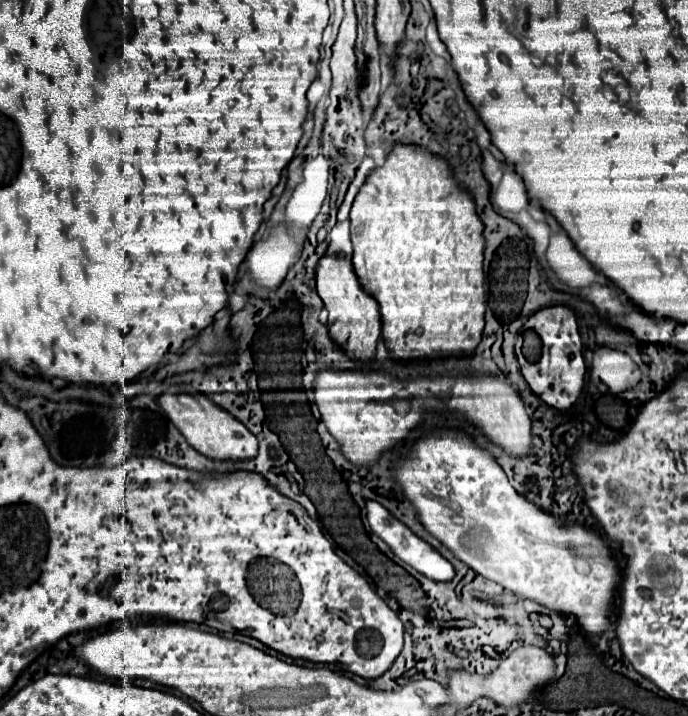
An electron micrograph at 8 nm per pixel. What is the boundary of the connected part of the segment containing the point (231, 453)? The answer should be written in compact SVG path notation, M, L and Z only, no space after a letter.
M162 395L158 399L160 407L166 411L168 419L180 429L186 441L204 457L214 461L244 461L252 459L258 453L258 439L248 433L248 429L234 419L230 413L214 405L204 395Z

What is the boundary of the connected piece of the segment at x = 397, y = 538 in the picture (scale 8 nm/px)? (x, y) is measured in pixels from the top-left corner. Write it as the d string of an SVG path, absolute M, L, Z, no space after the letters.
M368 501L366 503L366 509L368 509L368 521L370 521L370 527L372 531L388 543L388 547L394 551L396 557L400 557L404 563L408 563L410 567L414 567L418 573L426 575L428 579L432 581L452 581L454 577L454 567L432 547L428 545L426 541L422 541L420 537L416 537L404 523L400 523L396 517L392 517L380 503L376 501Z

